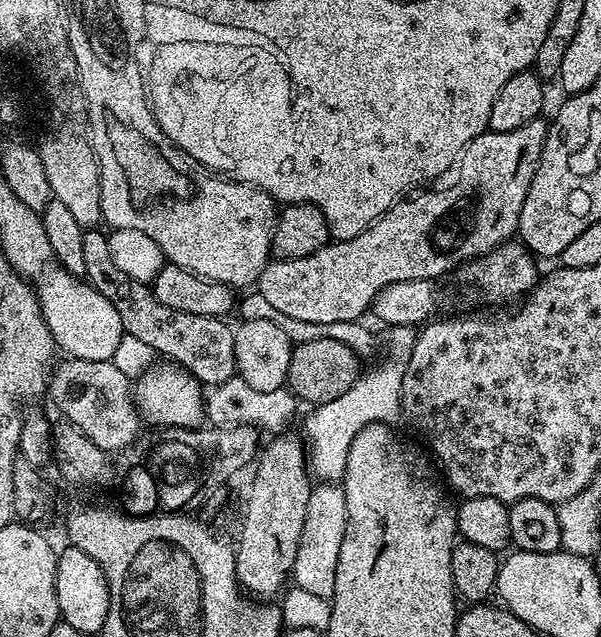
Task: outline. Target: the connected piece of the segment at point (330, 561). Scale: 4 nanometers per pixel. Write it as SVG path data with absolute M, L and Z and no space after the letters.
M320 482L313 485L310 502L307 503L306 522L303 524L303 534L299 540L298 554L295 555L292 575L295 587L331 599L338 568L338 556L342 550L348 524L349 514L346 513L343 487L336 482Z

